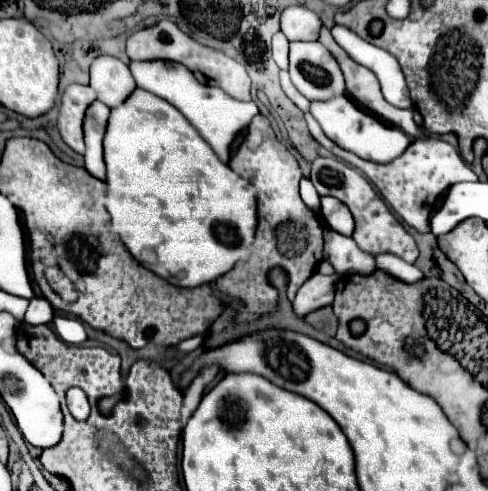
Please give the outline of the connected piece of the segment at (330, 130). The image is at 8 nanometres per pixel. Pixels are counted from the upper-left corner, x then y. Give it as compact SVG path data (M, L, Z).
M335 96L331 100L315 100L309 106L309 112L313 114L313 118L319 122L321 130L325 132L325 136L329 136L329 140L333 140L337 146L355 152L357 156L371 160L371 162L391 162L395 158L399 158L407 146L411 144L411 138L401 132L395 126L385 126L381 120L377 120L375 116L359 110L347 96Z

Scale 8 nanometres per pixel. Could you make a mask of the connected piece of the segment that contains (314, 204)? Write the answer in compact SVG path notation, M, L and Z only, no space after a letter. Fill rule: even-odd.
M307 178L301 180L301 198L303 198L303 202L305 202L311 210L319 210L319 194L317 194L317 190L313 188L311 180L307 180Z

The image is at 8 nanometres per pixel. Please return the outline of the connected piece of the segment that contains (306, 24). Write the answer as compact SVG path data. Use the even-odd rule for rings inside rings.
M289 6L281 12L281 32L287 40L317 40L321 20L305 6Z

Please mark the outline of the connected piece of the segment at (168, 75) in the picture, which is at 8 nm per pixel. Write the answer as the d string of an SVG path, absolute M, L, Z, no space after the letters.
M147 60L147 62L131 62L129 70L139 88L173 104L197 128L197 132L203 136L203 140L215 150L219 160L225 164L229 162L229 144L235 138L235 134L241 128L245 128L253 116L259 114L257 104L253 100L241 102L241 100L225 94L217 86L201 84L193 76L193 72L189 68L185 68L183 64L169 62L169 60Z

